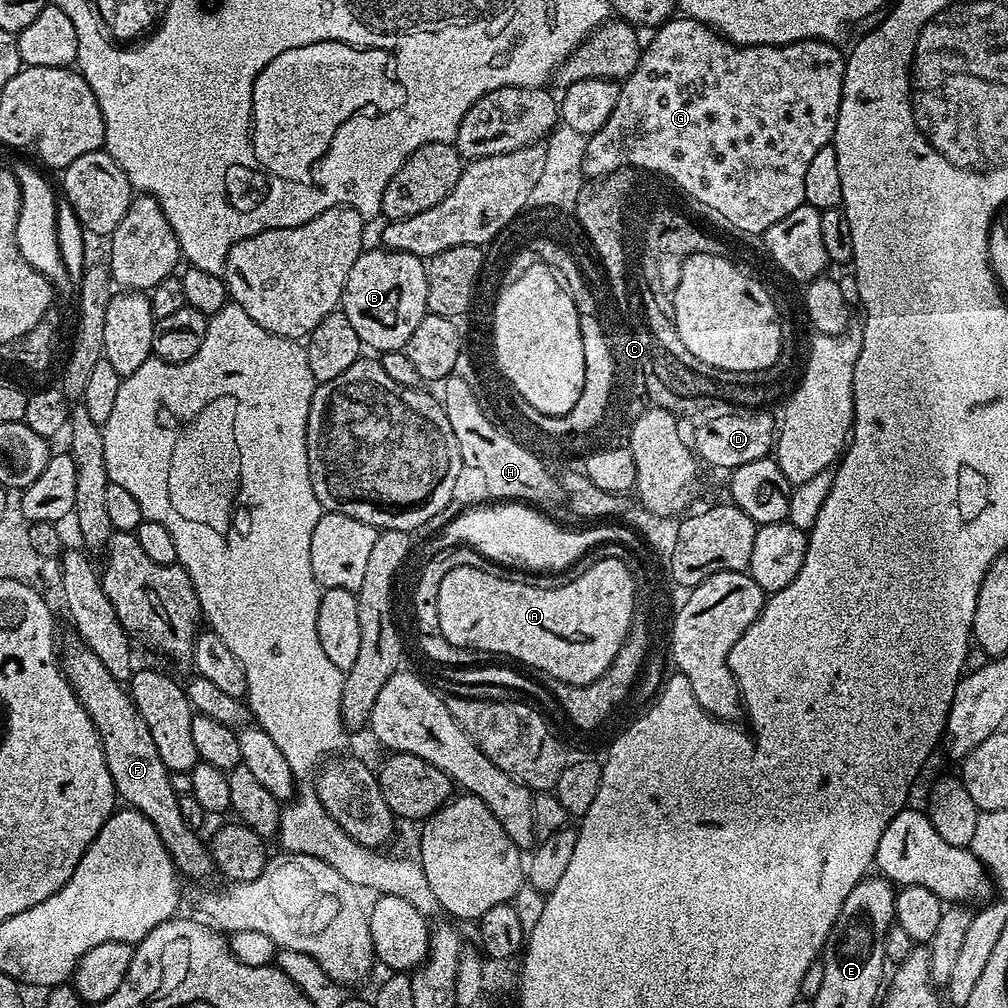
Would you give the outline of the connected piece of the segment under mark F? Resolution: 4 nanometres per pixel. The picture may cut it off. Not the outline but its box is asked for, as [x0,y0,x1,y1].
[58,635,214,880]

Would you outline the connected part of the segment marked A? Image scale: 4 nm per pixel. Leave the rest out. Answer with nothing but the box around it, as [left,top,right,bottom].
[438,554,637,684]

